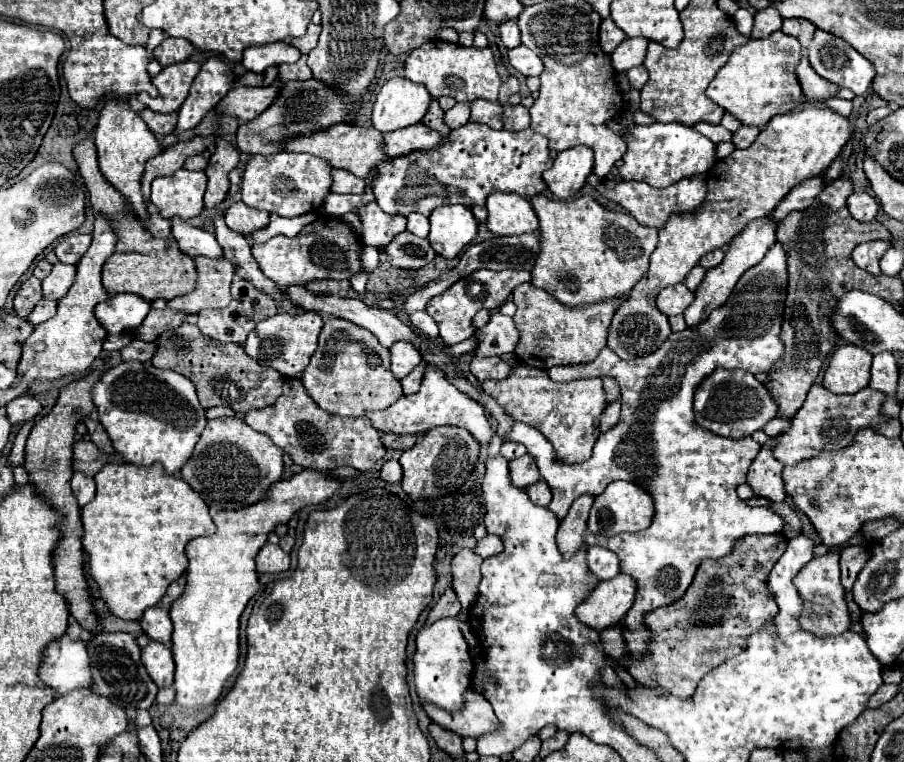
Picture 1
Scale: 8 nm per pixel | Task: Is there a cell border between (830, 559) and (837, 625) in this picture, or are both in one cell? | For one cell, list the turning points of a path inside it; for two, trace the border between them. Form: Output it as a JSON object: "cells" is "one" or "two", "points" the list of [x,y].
{"cells":"one","points":[[835,583]]}

